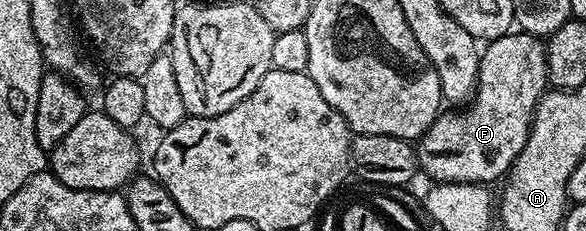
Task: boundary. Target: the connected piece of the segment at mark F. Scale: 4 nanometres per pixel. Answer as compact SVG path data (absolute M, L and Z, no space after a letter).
M508 33L490 40L482 48L479 57L479 72L477 73L477 81L475 82L475 94L471 96L469 102L466 104L465 109L458 115L458 110L451 109L451 112L440 113L439 116L433 121L433 125L420 135L417 140L417 167L420 172L423 171L431 178L431 181L438 181L441 183L482 183L484 185L494 184L494 179L502 180L510 171L515 163L515 158L521 153L521 149L527 140L527 134L531 128L531 119L535 116L535 107L539 104L539 98L548 90L549 80L547 78L547 48L544 40L538 35L529 35L526 33Z

